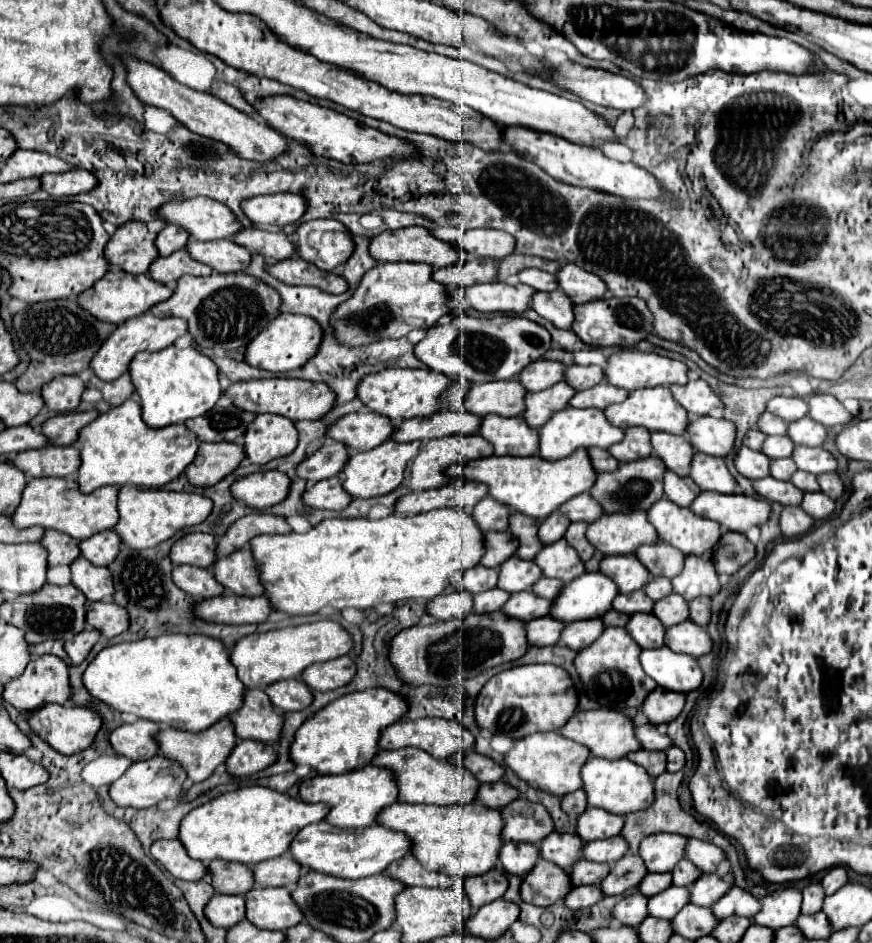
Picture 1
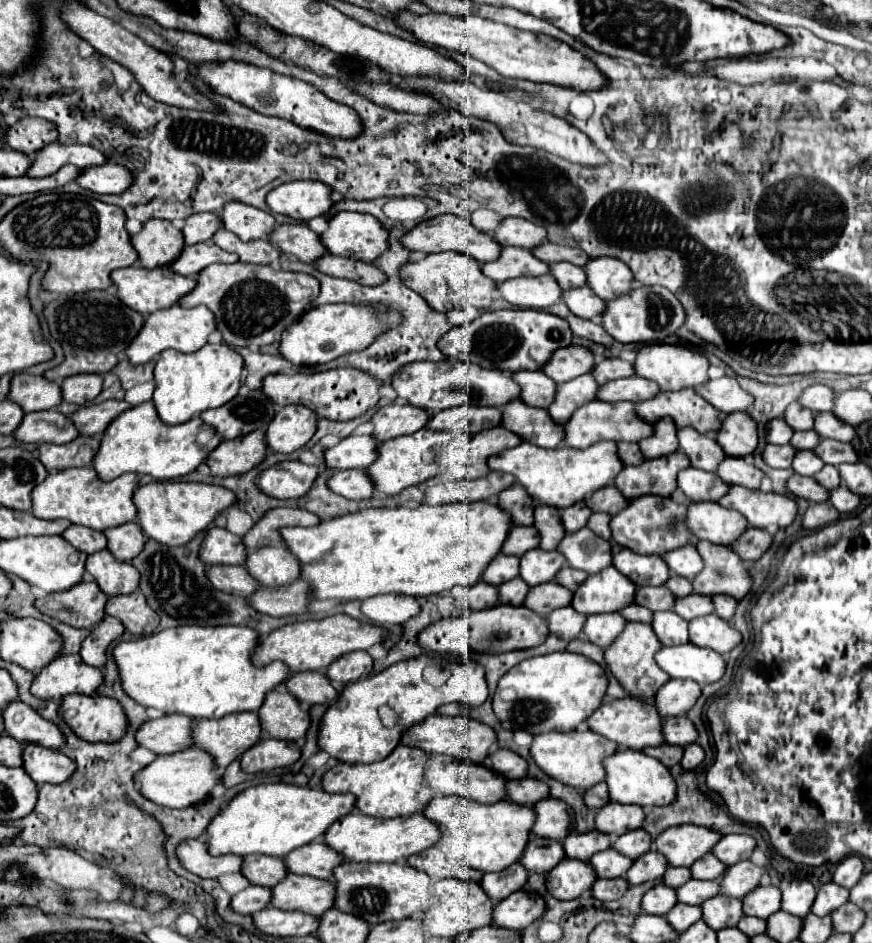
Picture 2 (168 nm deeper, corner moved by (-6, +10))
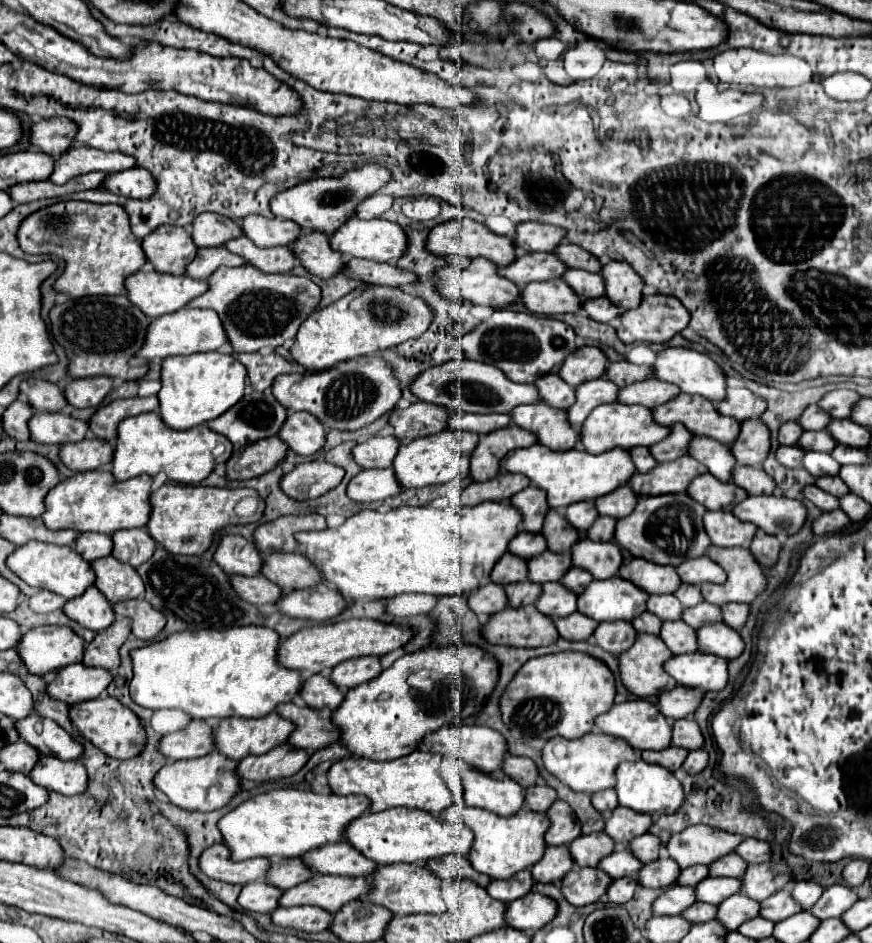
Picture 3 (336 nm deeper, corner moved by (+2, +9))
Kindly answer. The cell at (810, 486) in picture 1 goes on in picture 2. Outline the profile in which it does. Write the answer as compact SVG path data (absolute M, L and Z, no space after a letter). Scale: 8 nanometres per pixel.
M824 465L824 467L822 467L822 471L814 475L814 479L816 479L822 487L826 487L826 489L834 489L834 487L838 487L838 485L840 485L838 469L836 469L836 467L832 467L832 465Z

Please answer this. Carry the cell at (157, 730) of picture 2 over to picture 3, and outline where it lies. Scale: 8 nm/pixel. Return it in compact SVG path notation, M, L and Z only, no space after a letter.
M192 720L184 730L166 734L160 742L160 752L174 760L198 758L214 750L214 730L204 720Z

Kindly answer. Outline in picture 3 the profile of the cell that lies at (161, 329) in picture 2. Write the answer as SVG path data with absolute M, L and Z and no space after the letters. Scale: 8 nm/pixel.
M182 308L176 314L166 314L162 318L154 318L148 326L146 344L138 352L138 358L142 360L154 360L154 358L168 358L178 354L196 354L196 352L208 352L218 350L228 342L226 330L222 326L222 320L214 310L200 310L200 308Z

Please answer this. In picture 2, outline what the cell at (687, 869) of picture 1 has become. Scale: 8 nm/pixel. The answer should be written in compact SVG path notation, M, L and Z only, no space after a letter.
M706 853L698 861L694 861L694 865L690 867L694 879L720 879L724 869L726 869L726 865L722 861L718 861L712 853Z

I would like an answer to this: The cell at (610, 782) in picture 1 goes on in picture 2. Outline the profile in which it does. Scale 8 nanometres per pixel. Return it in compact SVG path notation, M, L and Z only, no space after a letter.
M618 749L604 759L604 769L610 801L636 803L640 807L656 807L656 805L670 805L676 797L676 785L668 767L662 765L658 759L646 755L644 751Z

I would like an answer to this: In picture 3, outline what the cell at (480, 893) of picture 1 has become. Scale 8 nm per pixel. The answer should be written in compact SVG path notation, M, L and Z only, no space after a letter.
M522 870L516 876L512 876L510 880L492 880L486 890L492 898L510 904L510 902L526 896L532 890L532 886L534 886L534 878L532 878L530 870Z

